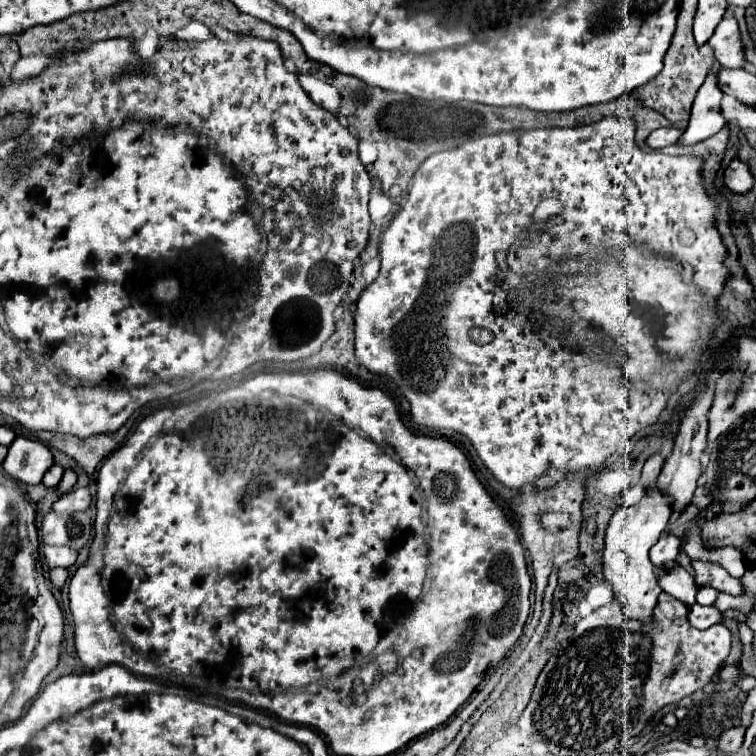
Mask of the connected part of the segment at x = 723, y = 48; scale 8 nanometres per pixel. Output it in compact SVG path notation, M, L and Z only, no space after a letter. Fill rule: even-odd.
M722 20L714 36L710 38L710 46L714 48L714 58L724 68L744 66L744 44L736 20Z

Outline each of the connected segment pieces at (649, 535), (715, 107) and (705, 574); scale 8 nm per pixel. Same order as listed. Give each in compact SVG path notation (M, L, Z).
M658 488L646 490L644 498L634 506L622 506L610 520L606 530L606 546L604 546L604 580L612 586L618 596L618 602L624 608L626 618L638 620L642 624L652 622L652 610L658 602L658 594L662 588L654 576L654 566L648 558L650 548L658 542L672 514L670 498L664 496Z
M714 62L712 70L706 76L706 82L700 86L698 96L692 106L688 128L684 130L678 144L698 144L698 142L714 136L720 128L724 128L726 118L720 112L720 100L724 94L716 82L718 68L720 68L720 64Z
M692 560L692 566L696 570L696 584L698 586L712 586L720 592L728 592L728 594L742 594L742 584L740 578L730 576L724 568L720 568L718 564L708 564L708 562L700 562L700 560Z

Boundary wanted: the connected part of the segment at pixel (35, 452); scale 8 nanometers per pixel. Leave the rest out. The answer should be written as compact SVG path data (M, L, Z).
M18 436L10 448L8 456L2 462L8 476L24 484L40 484L44 472L54 464L50 450L38 442Z

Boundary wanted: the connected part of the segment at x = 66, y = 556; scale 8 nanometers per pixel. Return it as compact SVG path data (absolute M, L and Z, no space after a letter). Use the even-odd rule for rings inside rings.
M44 546L42 550L44 550L44 558L46 558L50 570L58 568L58 566L68 568L76 562L76 556L78 556L76 550L68 548L68 546Z

